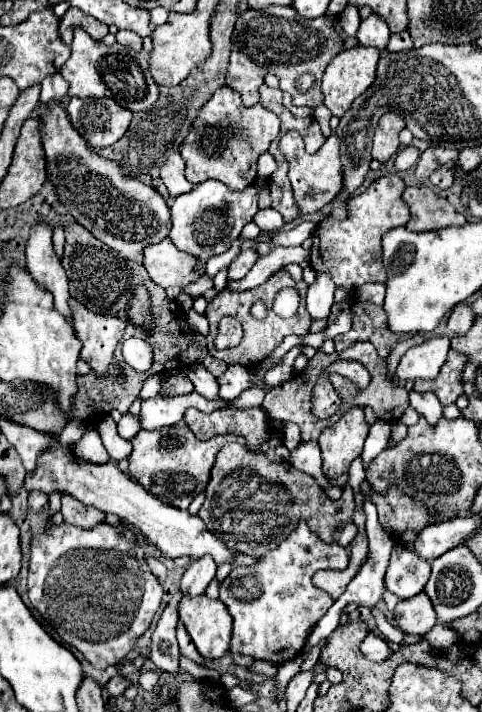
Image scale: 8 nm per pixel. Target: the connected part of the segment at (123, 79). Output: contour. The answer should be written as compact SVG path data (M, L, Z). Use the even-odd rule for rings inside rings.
M84 29L74 31L72 55L60 69L62 77L70 83L70 97L112 97L118 105L130 111L144 111L158 99L158 87L148 69L148 53L124 49L114 43L112 47L102 41L92 41Z

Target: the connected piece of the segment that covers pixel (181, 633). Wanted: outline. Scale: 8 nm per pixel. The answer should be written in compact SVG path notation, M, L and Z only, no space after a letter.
M178 621L178 625L176 625L176 633L178 633L178 643L180 643L180 651L182 651L182 655L186 655L188 659L192 659L194 663L198 663L198 665L204 665L204 659L202 659L202 655L196 651L196 647L192 645L192 639L188 637L188 631L184 629L184 625Z

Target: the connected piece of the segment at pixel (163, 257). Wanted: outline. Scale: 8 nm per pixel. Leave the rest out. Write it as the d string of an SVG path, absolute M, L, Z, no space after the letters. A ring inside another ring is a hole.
M170 239L144 249L142 265L146 267L150 279L164 289L174 285L184 289L204 273L204 267L196 265L192 255L178 251Z

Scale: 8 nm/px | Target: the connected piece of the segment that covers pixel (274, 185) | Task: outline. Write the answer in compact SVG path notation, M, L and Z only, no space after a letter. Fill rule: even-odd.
M272 141L268 153L274 157L274 161L278 163L278 169L268 177L268 183L270 183L270 195L272 195L272 207L282 213L282 217L290 223L294 221L300 213L298 213L298 207L294 207L294 197L292 197L292 187L290 187L290 181L288 181L288 167L286 167L286 161L284 157L278 153L278 141Z

